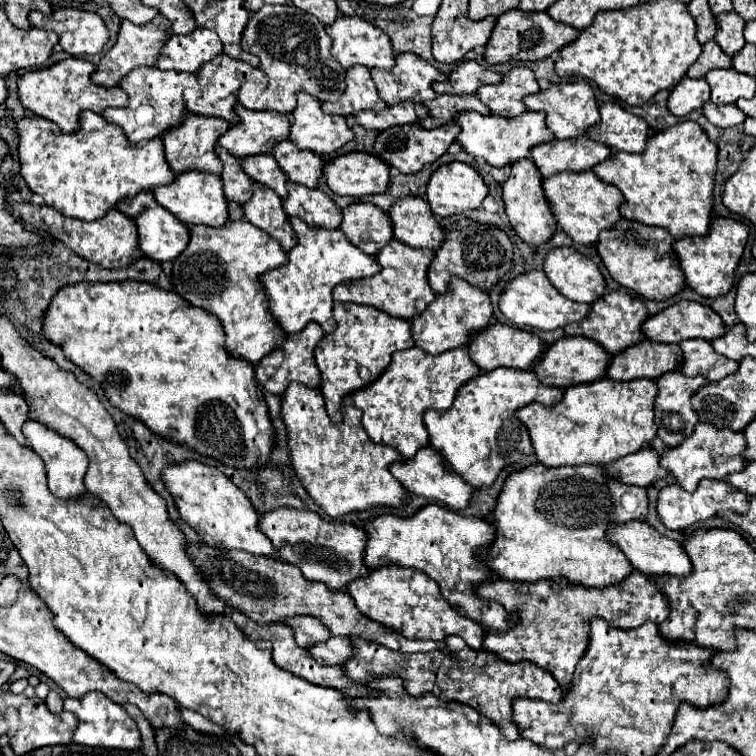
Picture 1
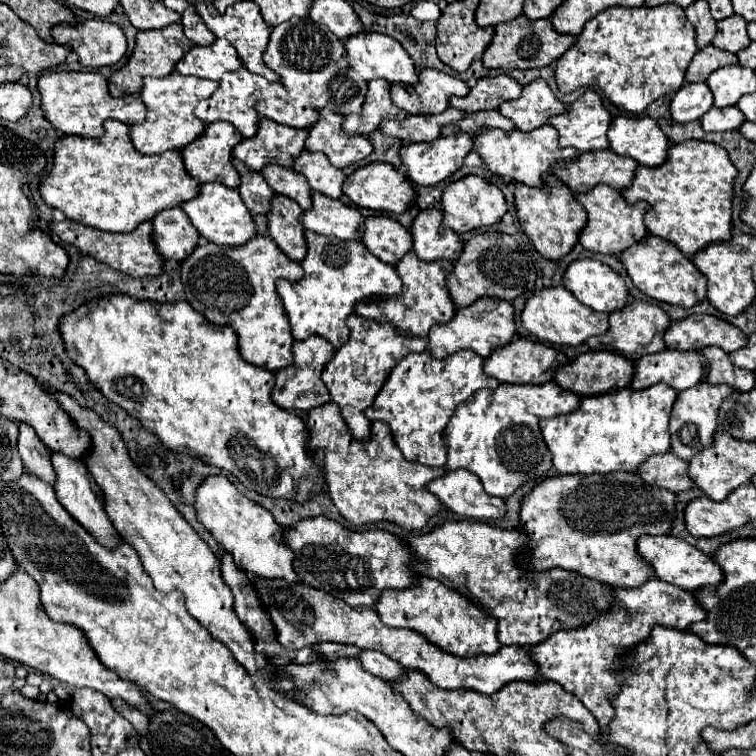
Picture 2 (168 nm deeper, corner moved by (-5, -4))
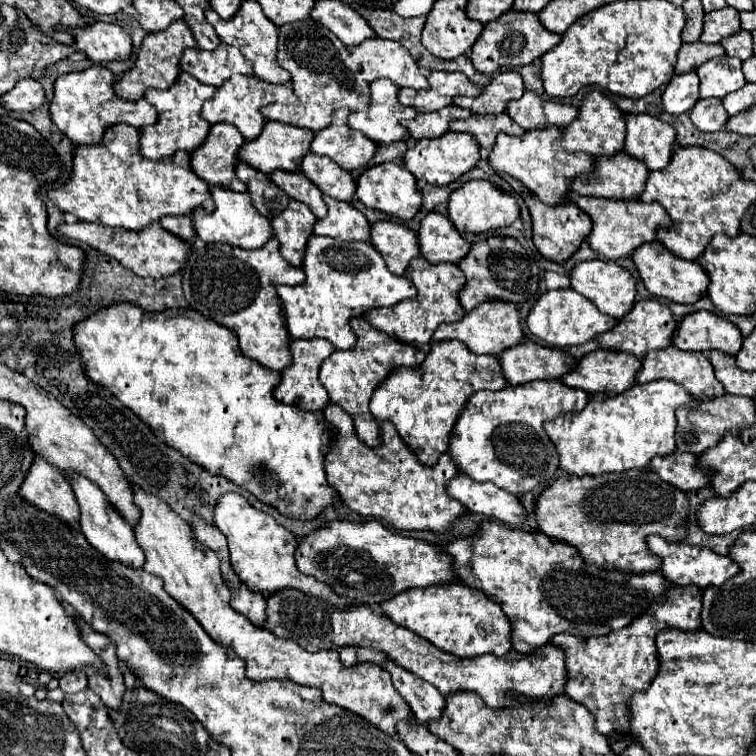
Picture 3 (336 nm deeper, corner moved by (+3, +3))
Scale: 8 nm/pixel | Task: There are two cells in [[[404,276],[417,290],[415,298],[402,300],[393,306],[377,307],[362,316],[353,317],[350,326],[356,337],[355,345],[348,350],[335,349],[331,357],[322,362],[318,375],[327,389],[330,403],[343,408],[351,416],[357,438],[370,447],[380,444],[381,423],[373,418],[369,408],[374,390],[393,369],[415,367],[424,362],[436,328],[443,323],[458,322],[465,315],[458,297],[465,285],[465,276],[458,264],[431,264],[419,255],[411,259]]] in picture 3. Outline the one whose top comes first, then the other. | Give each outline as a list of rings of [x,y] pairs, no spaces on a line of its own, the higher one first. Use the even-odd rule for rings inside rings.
[[[421,255],[411,259],[404,276],[410,279],[417,290],[415,298],[402,300],[393,306],[371,309],[363,313],[362,318],[366,318],[375,329],[428,353],[436,328],[443,323],[458,322],[465,315],[458,297],[458,293],[465,285],[465,276],[458,264],[451,262],[431,264]]]
[[[362,316],[353,317],[350,326],[356,337],[355,345],[348,350],[335,349],[331,357],[322,362],[318,377],[327,389],[330,403],[343,408],[351,416],[357,438],[365,445],[375,447],[380,444],[381,423],[373,418],[369,408],[374,390],[393,369],[400,366],[415,367],[424,362],[426,352],[375,329]]]

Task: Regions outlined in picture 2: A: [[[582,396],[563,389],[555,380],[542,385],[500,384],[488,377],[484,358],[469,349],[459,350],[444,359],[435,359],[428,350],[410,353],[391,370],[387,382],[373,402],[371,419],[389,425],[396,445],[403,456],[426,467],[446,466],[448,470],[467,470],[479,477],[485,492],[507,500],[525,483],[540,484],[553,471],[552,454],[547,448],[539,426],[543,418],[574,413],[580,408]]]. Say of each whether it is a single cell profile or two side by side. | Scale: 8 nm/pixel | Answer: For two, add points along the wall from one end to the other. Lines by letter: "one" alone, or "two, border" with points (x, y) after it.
A: two, border (499, 383), (496, 389), (477, 390), (454, 409), (443, 433), (447, 446), (446, 465)

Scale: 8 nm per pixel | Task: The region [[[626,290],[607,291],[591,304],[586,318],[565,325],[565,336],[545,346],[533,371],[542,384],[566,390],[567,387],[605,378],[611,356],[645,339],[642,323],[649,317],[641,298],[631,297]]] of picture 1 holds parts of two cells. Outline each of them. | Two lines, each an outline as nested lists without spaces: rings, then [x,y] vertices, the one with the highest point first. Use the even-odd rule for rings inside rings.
[[[626,290],[603,292],[603,295],[591,304],[585,319],[565,325],[565,336],[587,337],[591,341],[596,341],[611,356],[645,339],[641,325],[649,317],[648,310],[641,298],[631,297],[629,293]]]
[[[564,336],[554,344],[545,346],[533,371],[542,384],[566,390],[567,387],[590,383],[605,378],[611,355],[596,341],[582,336]]]

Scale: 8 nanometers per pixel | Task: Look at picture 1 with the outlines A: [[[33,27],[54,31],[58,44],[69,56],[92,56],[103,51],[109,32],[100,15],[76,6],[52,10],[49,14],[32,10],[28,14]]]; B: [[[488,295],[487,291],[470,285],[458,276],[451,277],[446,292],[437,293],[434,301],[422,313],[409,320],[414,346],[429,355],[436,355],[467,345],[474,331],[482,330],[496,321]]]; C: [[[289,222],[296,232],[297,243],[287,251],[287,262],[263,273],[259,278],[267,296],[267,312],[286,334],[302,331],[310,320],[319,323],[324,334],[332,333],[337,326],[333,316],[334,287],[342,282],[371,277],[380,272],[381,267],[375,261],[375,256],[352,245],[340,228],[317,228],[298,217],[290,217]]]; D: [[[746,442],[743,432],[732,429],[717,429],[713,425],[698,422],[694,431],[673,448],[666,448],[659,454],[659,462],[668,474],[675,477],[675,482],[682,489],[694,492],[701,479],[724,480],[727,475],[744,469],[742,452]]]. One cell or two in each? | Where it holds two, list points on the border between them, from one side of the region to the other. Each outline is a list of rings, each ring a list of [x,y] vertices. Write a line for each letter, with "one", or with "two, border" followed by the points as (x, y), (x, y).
A: one
B: one
C: one
D: one

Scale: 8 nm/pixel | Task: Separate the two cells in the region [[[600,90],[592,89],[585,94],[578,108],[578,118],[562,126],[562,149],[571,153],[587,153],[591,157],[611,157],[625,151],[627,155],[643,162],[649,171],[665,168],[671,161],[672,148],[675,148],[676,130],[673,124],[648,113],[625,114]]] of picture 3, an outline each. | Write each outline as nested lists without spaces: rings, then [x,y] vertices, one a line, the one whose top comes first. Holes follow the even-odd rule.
[[[592,89],[585,94],[578,108],[578,118],[562,126],[560,144],[571,153],[587,153],[591,157],[611,157],[623,151],[626,132],[626,114],[600,91]]]
[[[648,113],[626,114],[623,151],[643,162],[649,171],[659,171],[671,161],[676,130],[671,122]]]

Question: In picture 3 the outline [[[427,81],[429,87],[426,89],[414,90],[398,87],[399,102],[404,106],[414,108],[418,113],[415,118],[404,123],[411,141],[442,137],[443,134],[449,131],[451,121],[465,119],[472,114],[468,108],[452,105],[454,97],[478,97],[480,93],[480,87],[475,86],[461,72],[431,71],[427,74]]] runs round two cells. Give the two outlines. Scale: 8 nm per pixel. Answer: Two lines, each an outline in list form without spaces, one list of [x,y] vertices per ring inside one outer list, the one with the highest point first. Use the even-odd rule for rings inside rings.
[[[431,71],[427,74],[427,81],[429,87],[426,89],[398,87],[399,102],[414,108],[417,113],[424,113],[452,105],[454,97],[478,97],[480,93],[480,87],[461,72]]]
[[[449,105],[433,112],[418,113],[415,118],[404,123],[404,126],[411,141],[439,138],[449,131],[451,121],[465,119],[471,114],[468,108]]]

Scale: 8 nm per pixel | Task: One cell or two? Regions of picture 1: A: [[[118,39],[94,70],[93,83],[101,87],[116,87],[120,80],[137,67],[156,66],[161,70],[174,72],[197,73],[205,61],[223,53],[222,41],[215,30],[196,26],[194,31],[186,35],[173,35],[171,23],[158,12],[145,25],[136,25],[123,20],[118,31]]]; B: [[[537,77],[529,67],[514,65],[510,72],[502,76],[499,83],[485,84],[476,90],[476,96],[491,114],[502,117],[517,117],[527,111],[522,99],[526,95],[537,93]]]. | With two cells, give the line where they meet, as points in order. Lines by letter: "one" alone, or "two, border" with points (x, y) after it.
A: two, border (173, 35), (159, 50), (156, 65)
B: one

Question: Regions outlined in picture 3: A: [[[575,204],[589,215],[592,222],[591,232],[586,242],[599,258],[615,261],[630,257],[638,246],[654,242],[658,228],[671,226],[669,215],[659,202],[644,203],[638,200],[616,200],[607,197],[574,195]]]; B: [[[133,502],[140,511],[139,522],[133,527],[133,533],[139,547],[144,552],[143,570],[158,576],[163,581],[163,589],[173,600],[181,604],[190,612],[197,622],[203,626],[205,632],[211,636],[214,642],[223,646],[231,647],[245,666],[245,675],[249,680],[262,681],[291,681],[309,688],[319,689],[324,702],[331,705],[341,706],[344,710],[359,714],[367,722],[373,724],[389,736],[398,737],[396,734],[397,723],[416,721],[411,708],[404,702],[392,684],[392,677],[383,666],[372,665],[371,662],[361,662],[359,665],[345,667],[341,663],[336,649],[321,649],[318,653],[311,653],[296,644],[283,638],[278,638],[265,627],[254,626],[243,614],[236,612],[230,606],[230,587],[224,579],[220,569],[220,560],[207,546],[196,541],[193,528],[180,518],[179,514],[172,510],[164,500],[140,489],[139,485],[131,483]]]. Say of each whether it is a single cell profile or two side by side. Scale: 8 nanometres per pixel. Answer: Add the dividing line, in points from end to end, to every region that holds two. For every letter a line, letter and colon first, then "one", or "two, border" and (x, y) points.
A: one
B: one

